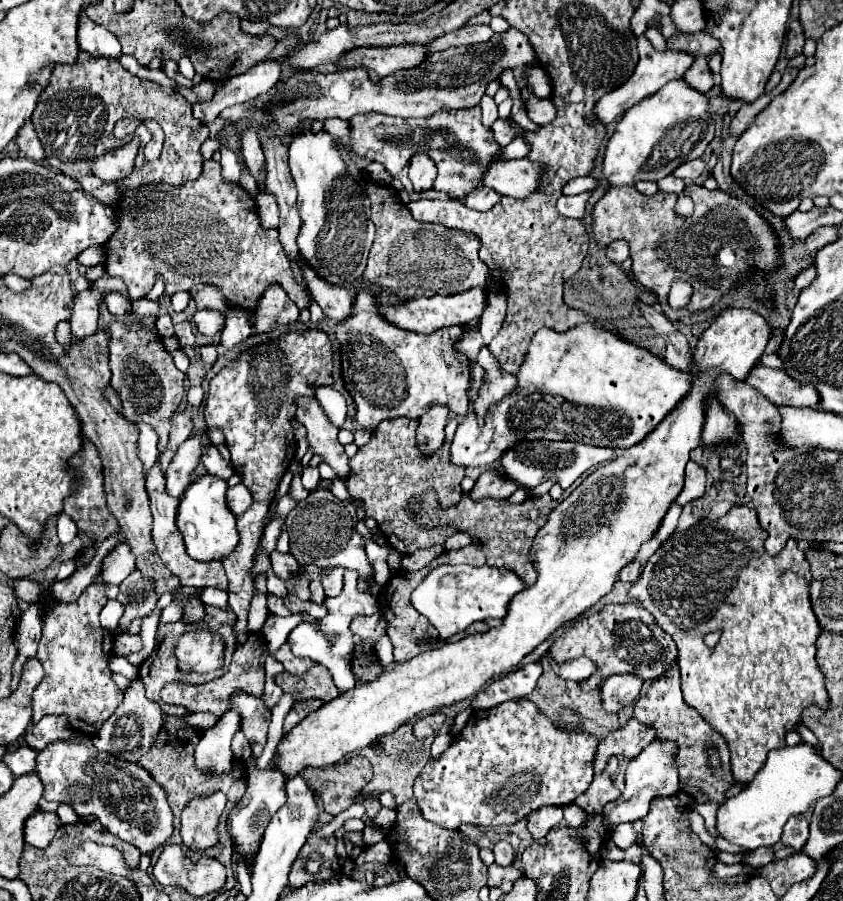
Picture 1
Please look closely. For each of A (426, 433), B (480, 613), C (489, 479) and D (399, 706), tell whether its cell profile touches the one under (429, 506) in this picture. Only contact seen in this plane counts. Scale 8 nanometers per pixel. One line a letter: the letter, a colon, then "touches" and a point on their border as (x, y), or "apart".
A: apart
B: touches (507, 570)
C: touches (484, 499)
D: touches (532, 544)

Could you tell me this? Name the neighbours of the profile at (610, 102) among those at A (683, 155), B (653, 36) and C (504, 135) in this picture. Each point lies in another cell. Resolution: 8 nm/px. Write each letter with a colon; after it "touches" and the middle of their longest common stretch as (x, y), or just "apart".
A: touches (648, 96)
B: touches (653, 45)
C: apart

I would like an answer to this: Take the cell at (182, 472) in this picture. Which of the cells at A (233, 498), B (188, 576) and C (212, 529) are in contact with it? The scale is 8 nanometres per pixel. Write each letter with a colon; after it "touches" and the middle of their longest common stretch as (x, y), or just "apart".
A: apart
B: touches (165, 488)
C: touches (184, 490)

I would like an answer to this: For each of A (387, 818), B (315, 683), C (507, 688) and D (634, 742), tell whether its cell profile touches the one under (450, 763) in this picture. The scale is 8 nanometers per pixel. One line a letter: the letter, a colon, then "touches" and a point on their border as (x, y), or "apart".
A: apart
B: apart
C: touches (499, 704)
D: touches (594, 759)

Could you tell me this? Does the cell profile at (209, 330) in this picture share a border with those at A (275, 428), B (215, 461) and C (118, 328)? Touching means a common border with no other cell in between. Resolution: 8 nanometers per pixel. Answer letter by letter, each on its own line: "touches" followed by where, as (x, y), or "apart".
A: apart
B: apart
C: apart

